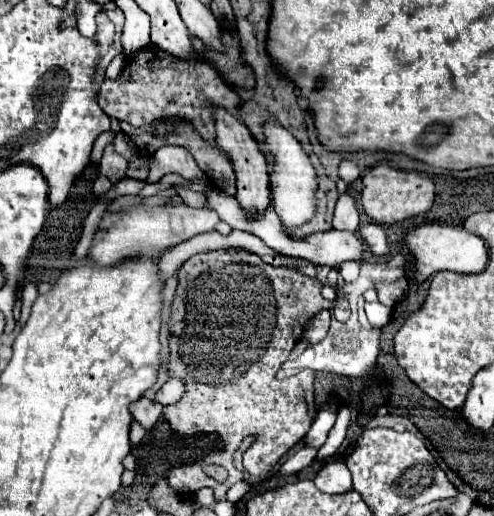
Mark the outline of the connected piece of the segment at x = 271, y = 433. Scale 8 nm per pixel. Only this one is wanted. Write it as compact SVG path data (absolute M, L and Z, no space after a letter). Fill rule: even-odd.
M220 249L208 251L190 257L184 267L178 271L178 289L172 303L172 325L170 325L170 375L186 381L186 395L172 407L164 407L164 417L170 427L180 435L198 435L198 433L216 433L224 445L224 449L204 457L196 465L176 467L168 473L168 483L182 491L194 493L202 487L212 487L216 497L224 495L236 481L236 467L232 463L232 455L244 437L256 435L256 441L244 453L244 471L256 477L270 473L270 469L280 461L284 453L288 453L296 443L304 439L310 431L316 417L316 401L314 401L314 383L310 377L286 377L284 381L276 379L276 371L288 359L294 345L300 341L304 325L314 313L322 309L330 309L330 301L320 295L322 283L312 277L302 275L296 269L274 267L264 263L258 255L244 249ZM204 465L222 465L228 471L228 479L224 483L214 481L202 469Z

